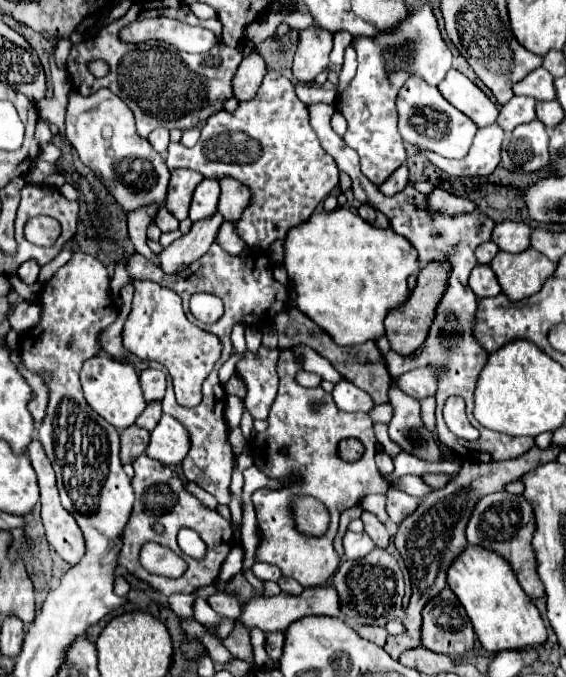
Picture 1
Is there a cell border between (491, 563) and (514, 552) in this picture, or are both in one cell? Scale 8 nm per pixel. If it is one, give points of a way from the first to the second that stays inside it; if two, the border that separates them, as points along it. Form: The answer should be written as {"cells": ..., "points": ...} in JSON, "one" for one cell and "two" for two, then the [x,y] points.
{"cells":"two","points":[[469,544],[484,546],[506,558],[509,564],[511,564],[521,588],[534,601]]}

